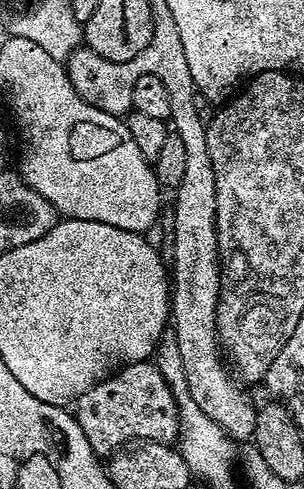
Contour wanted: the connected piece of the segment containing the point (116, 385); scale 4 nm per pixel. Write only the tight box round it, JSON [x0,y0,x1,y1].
[76,361,180,457]

